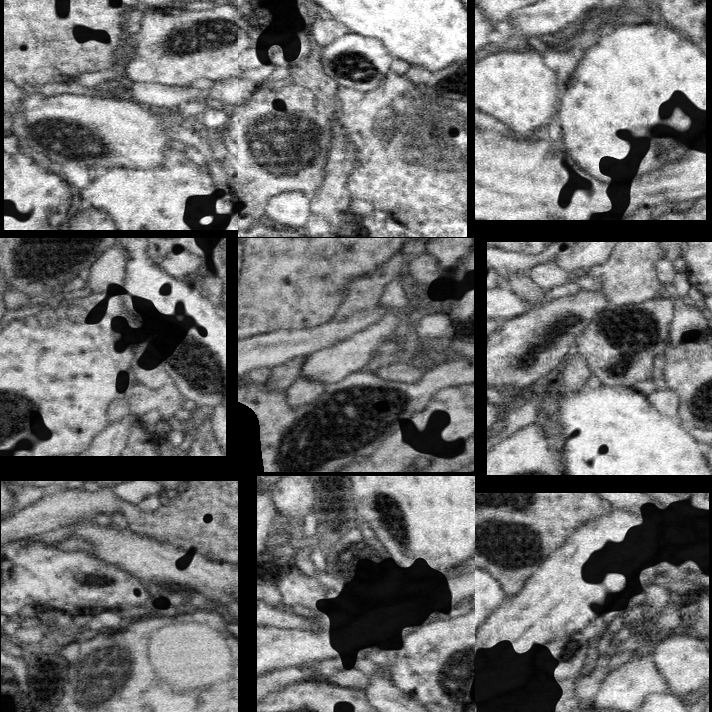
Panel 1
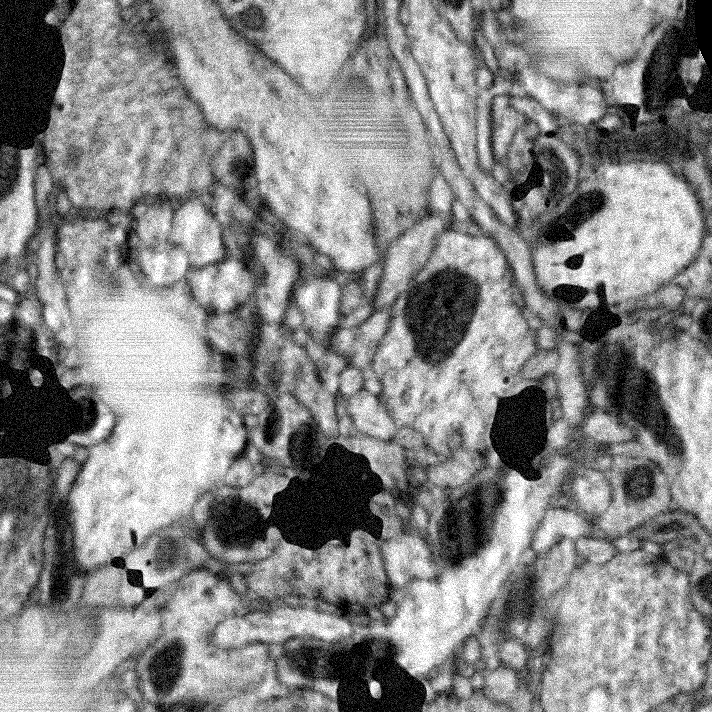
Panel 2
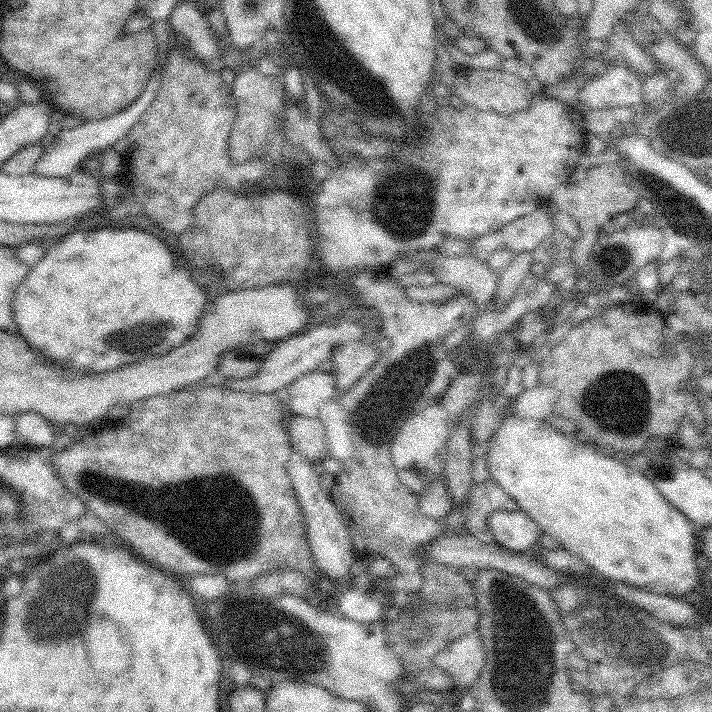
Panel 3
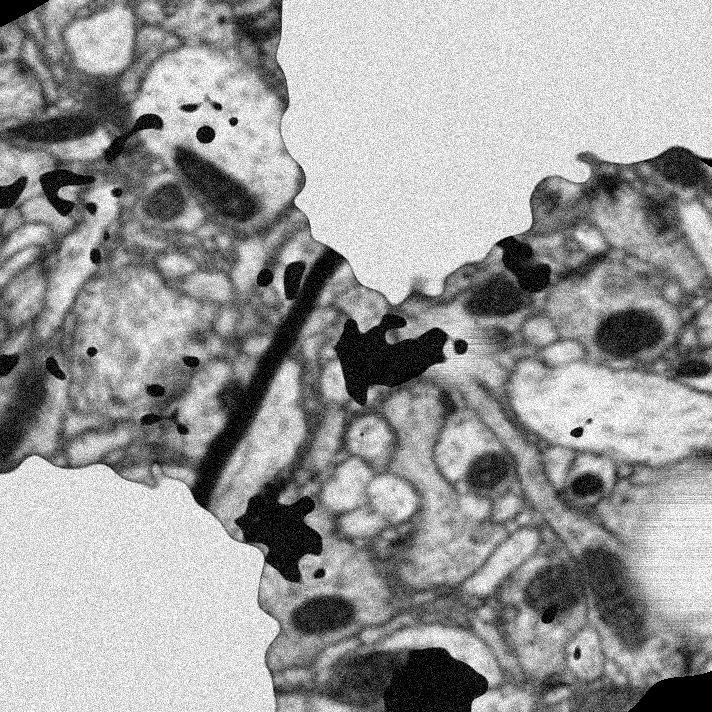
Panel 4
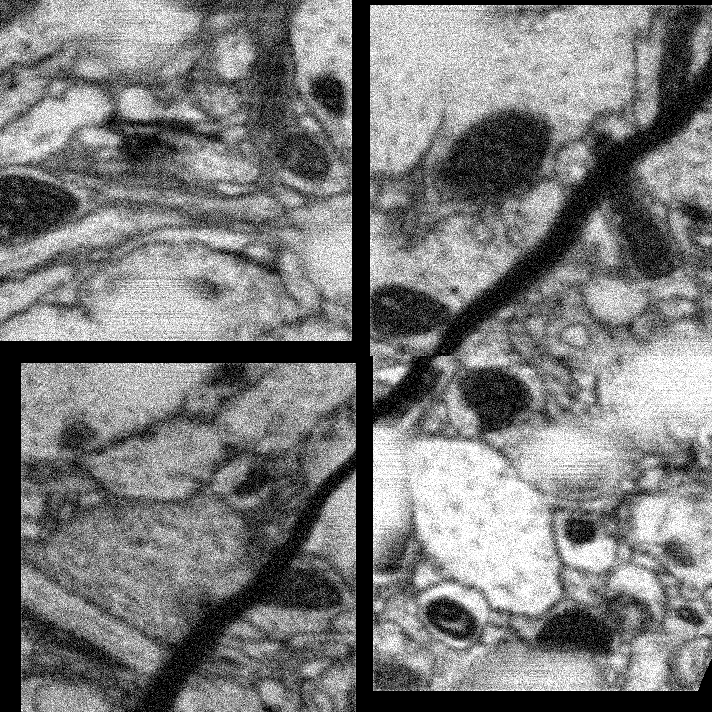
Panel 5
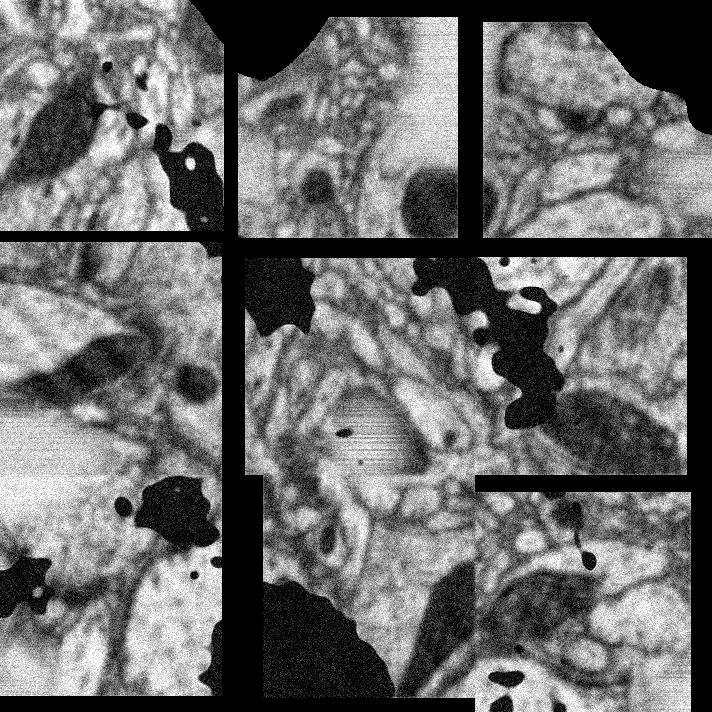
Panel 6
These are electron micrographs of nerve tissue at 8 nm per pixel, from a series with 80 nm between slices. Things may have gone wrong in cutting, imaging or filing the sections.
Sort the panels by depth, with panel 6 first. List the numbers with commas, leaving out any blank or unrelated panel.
6, 3, 4, 2, 1, 5

